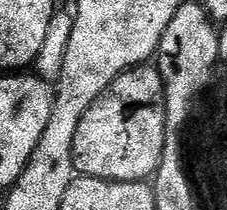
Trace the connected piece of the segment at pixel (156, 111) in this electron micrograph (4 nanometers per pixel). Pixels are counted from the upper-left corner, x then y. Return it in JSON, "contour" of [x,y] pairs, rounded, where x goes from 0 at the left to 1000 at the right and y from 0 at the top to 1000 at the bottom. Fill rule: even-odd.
{"contour":[[[692,319],[568,324],[485,395],[352,562],[326,662],[330,824],[515,876],[656,862],[705,790],[727,638],[722,390]]]}

